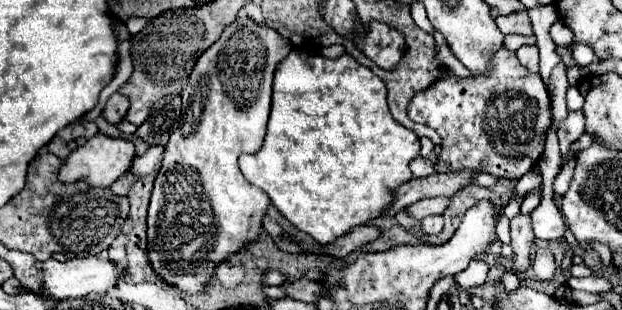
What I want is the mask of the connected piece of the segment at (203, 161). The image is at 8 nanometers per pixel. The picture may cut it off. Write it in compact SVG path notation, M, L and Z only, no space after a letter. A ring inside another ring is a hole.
M240 16L198 58L188 84L182 90L180 126L170 134L162 168L150 198L148 256L156 274L160 274L164 282L178 286L184 292L200 292L210 282L212 272L216 270L214 264L226 260L232 252L240 250L246 242L256 240L260 234L262 216L270 204L270 198L242 176L238 156L242 152L256 152L262 146L270 116L272 76L276 64L282 62L290 50L292 44L278 32L254 22L248 16Z

